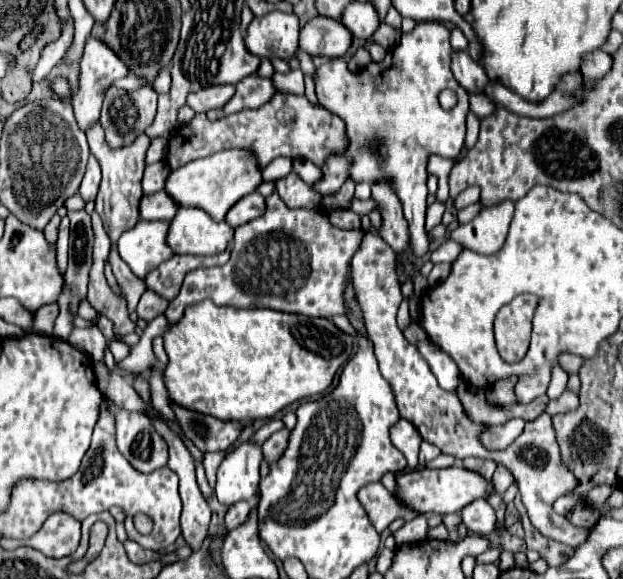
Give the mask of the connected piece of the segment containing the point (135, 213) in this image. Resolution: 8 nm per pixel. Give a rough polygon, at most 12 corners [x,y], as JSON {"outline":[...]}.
{"outline":[[87,132],[103,180],[95,198],[111,244],[139,220],[149,136],[113,152]]}

